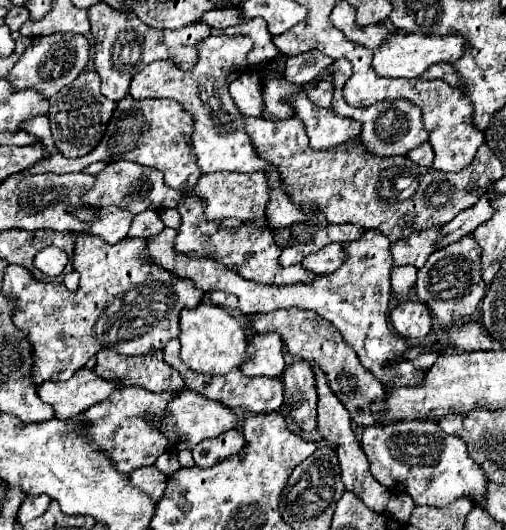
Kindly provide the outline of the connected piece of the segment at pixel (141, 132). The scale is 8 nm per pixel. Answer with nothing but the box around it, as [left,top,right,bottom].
[22,96,202,192]

